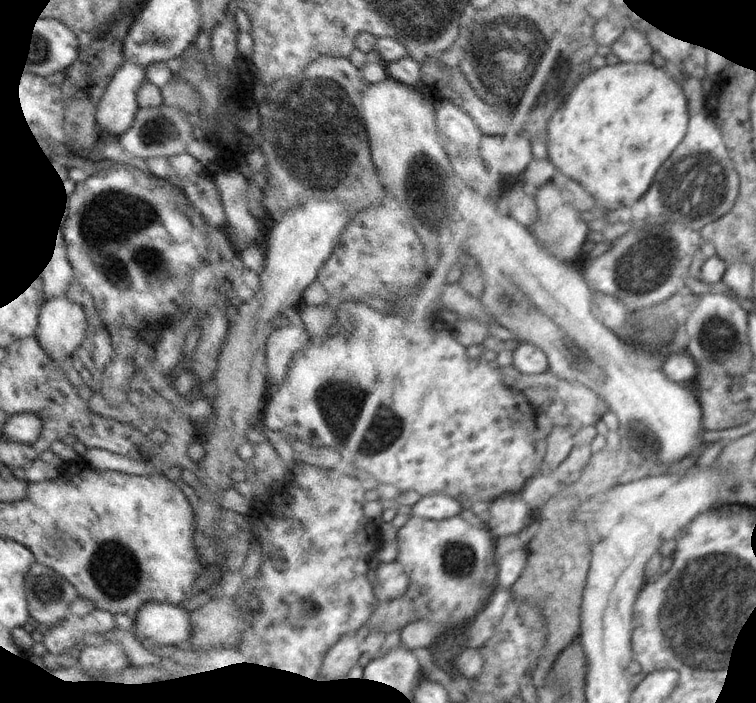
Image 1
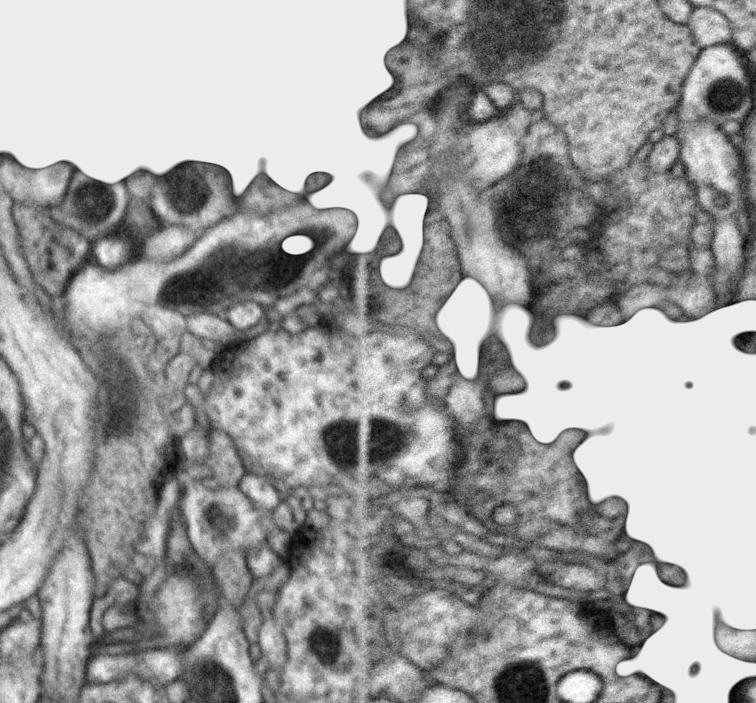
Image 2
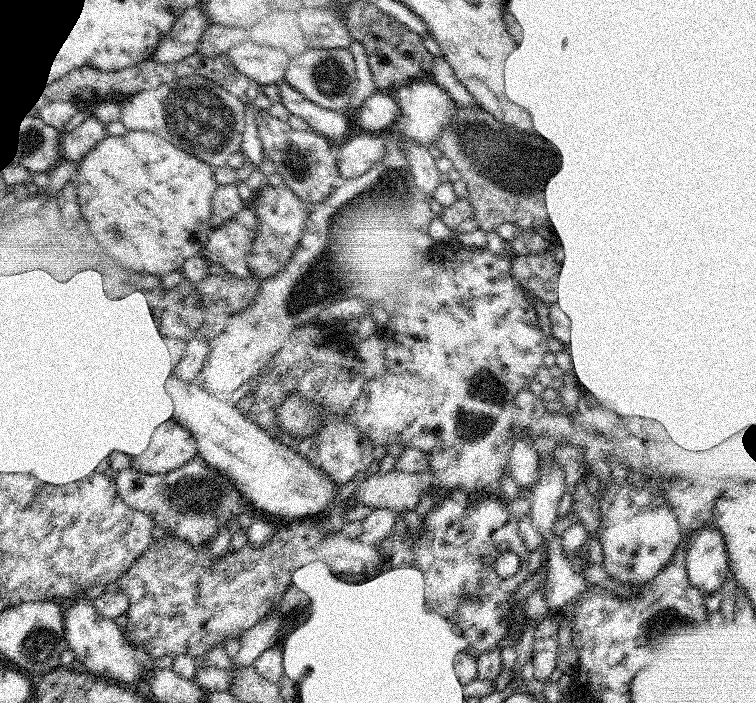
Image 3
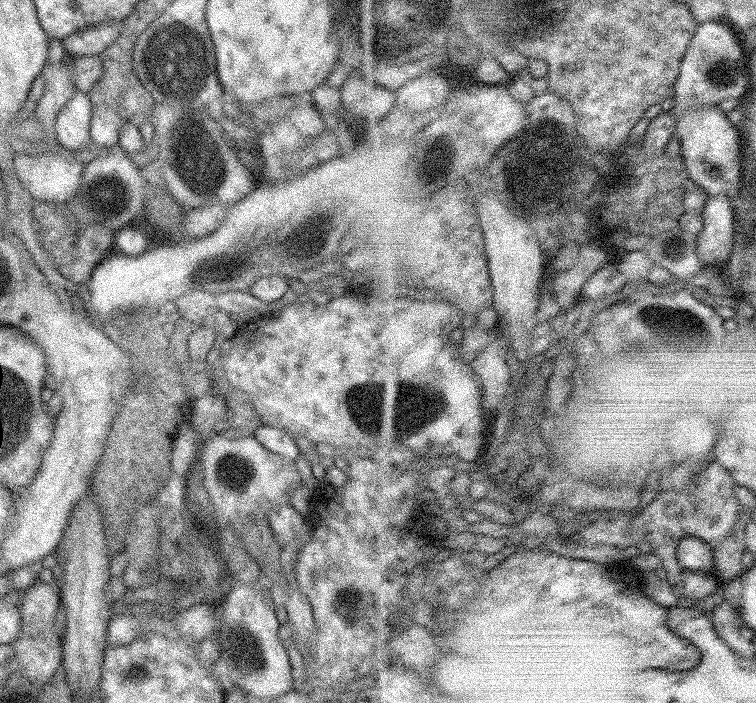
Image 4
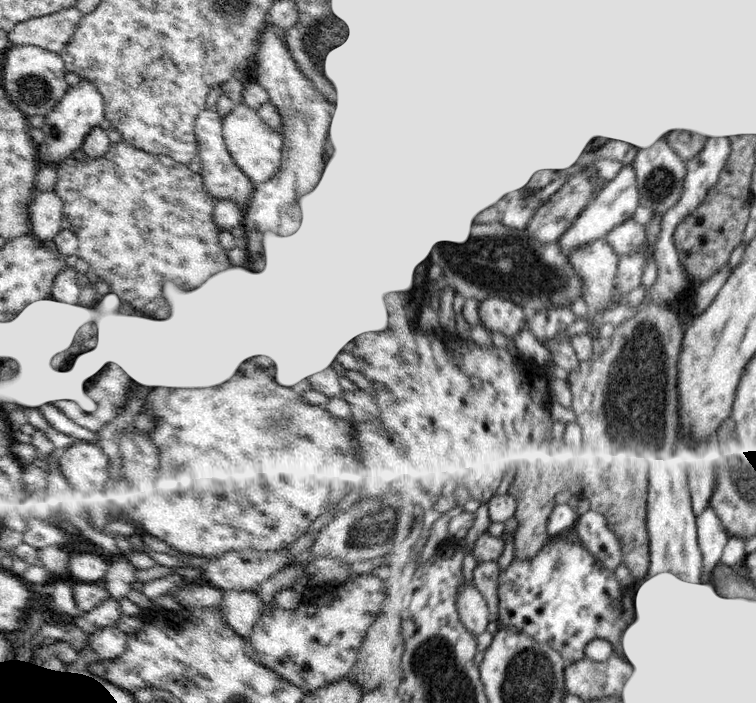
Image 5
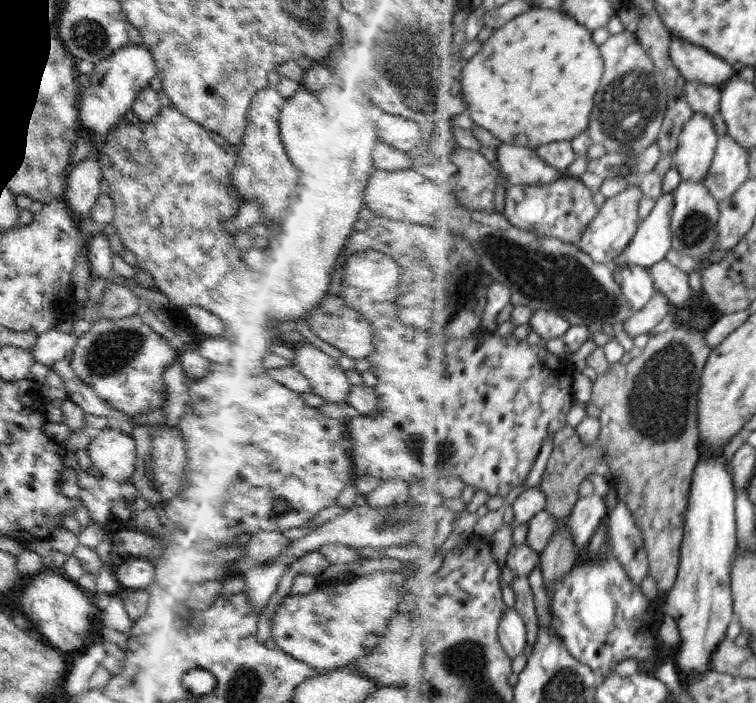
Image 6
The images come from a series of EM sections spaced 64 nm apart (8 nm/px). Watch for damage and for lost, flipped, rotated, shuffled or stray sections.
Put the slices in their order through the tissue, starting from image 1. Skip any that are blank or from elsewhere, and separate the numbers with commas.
1, 4, 2, 3, 6, 5

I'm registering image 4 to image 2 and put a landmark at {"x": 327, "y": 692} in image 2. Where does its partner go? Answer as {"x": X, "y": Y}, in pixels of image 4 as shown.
{"x": 349, "y": 656}

